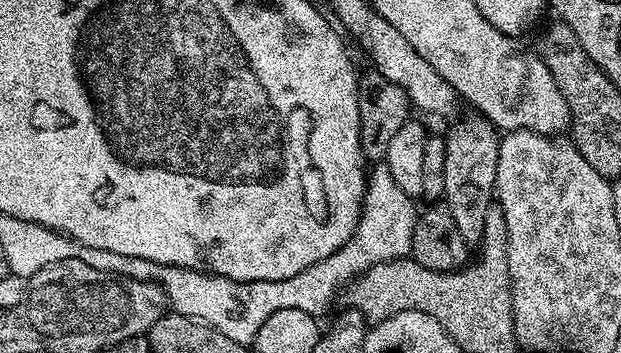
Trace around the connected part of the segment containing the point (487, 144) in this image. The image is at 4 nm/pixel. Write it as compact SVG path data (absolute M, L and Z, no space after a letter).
M471 115L465 120L457 119L457 124L444 136L446 182L442 200L450 218L454 218L454 226L458 226L458 234L462 234L464 245L469 250L476 250L480 247L486 210L494 203L501 133L485 116Z

